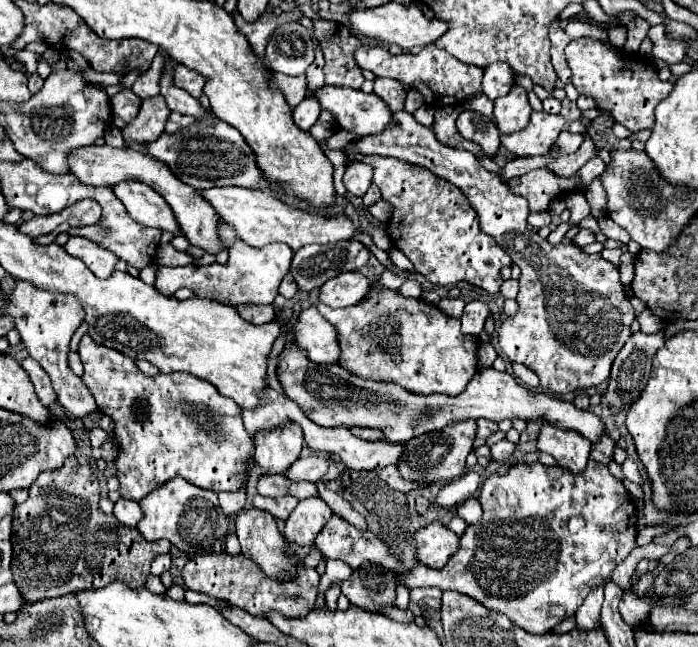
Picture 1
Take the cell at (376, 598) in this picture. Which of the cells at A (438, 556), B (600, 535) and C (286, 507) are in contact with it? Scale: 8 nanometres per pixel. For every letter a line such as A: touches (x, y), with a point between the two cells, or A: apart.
A: apart
B: touches (380, 566)
C: apart

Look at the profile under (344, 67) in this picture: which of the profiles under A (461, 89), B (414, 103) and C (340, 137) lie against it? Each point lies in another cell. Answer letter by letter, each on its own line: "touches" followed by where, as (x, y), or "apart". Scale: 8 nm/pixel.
A: touches (356, 59)
B: apart
C: apart

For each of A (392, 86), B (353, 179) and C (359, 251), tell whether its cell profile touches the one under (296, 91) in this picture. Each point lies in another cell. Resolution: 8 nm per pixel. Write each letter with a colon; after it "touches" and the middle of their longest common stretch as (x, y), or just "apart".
A: apart
B: apart
C: apart

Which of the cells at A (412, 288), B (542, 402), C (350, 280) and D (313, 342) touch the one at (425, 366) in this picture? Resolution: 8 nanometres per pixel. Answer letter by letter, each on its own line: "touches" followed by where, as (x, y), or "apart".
A: touches (407, 296)
B: touches (403, 386)
C: touches (341, 307)
D: touches (332, 326)

